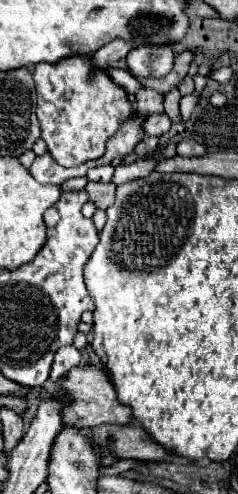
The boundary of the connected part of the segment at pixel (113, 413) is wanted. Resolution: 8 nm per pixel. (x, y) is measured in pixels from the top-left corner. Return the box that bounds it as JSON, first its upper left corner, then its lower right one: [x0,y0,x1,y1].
[58,365,132,429]

